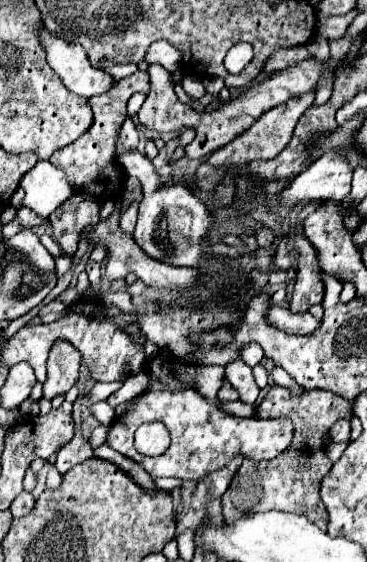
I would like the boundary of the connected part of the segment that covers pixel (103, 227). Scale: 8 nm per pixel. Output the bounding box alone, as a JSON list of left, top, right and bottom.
[90,209,196,289]

